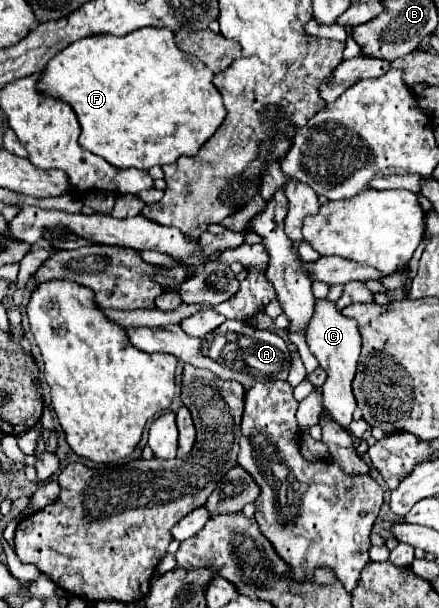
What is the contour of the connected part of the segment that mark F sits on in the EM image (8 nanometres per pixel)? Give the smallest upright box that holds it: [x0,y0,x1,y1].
[38,26,228,170]

